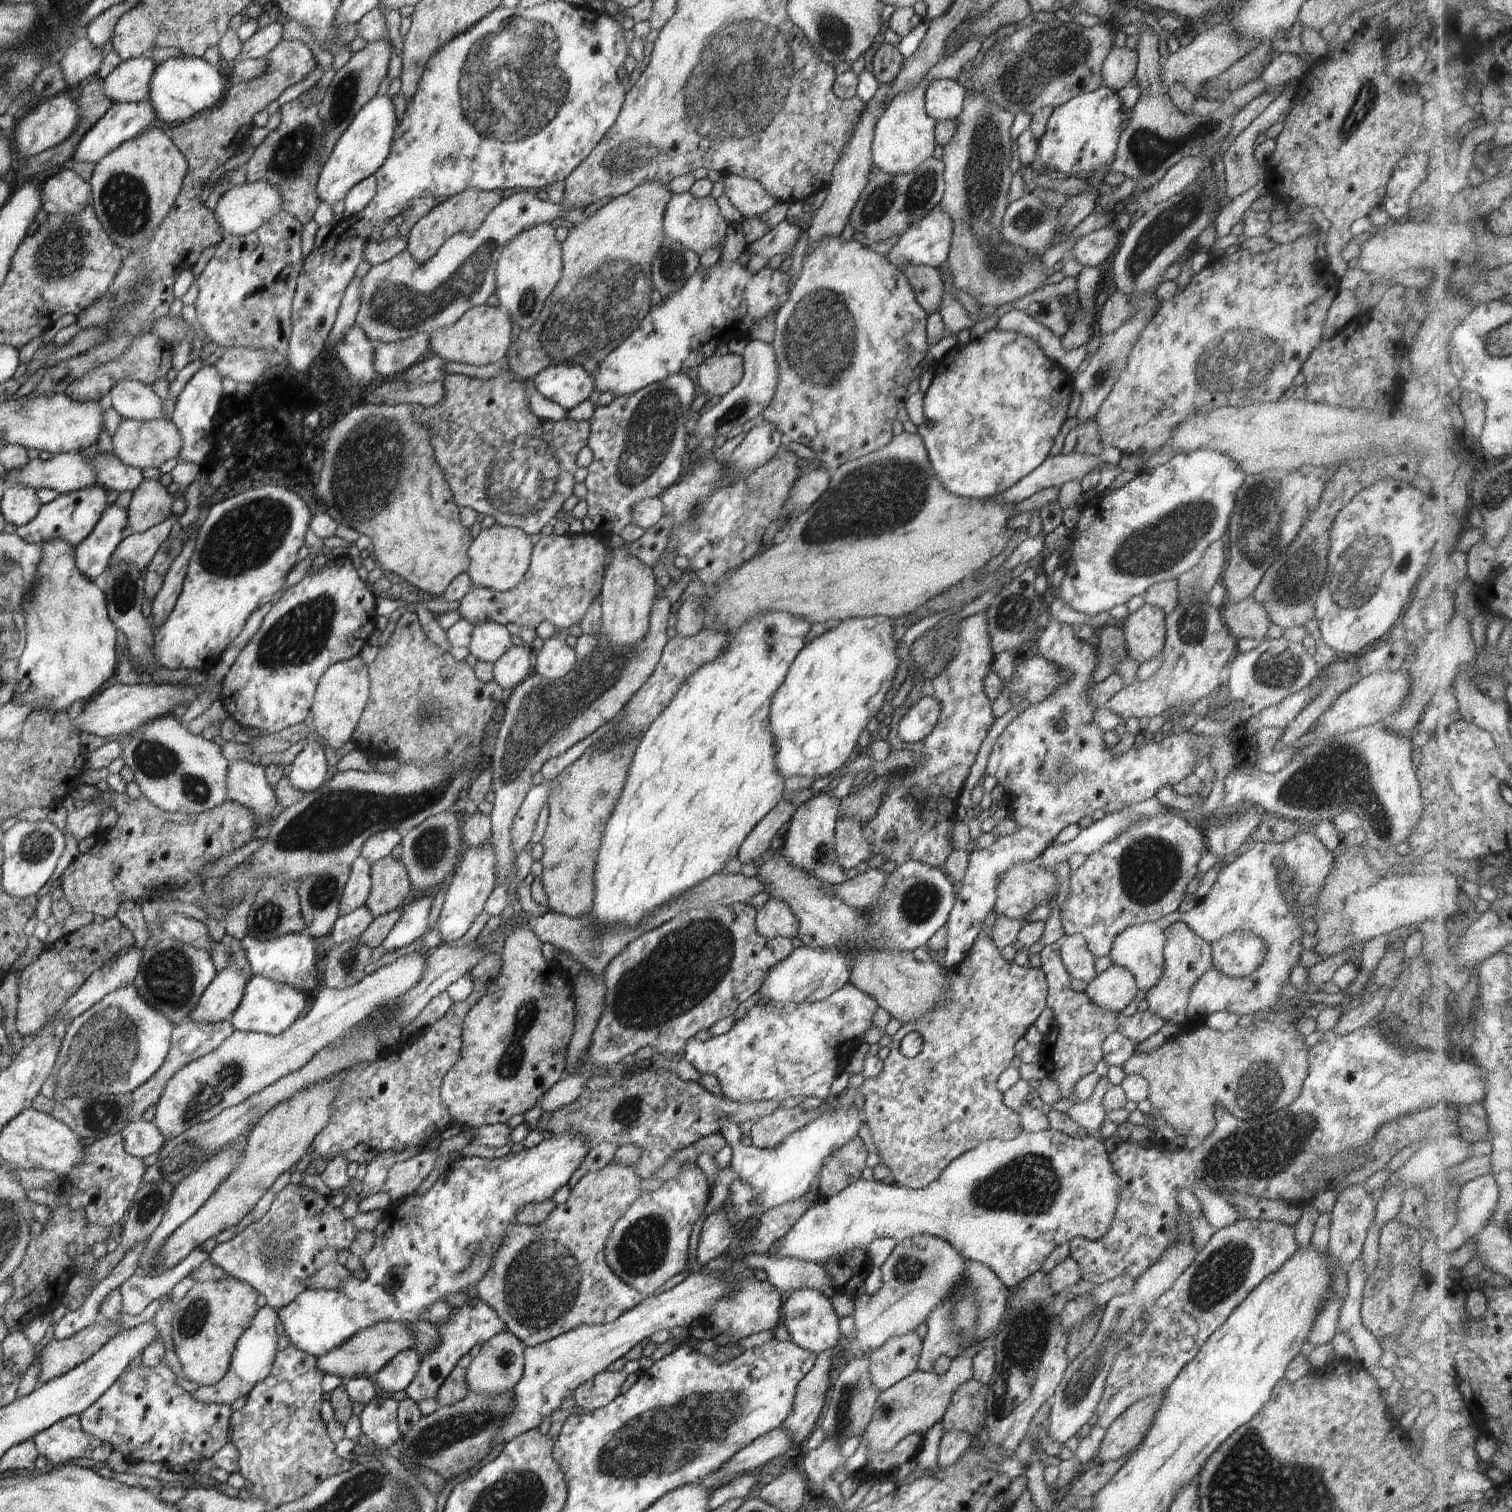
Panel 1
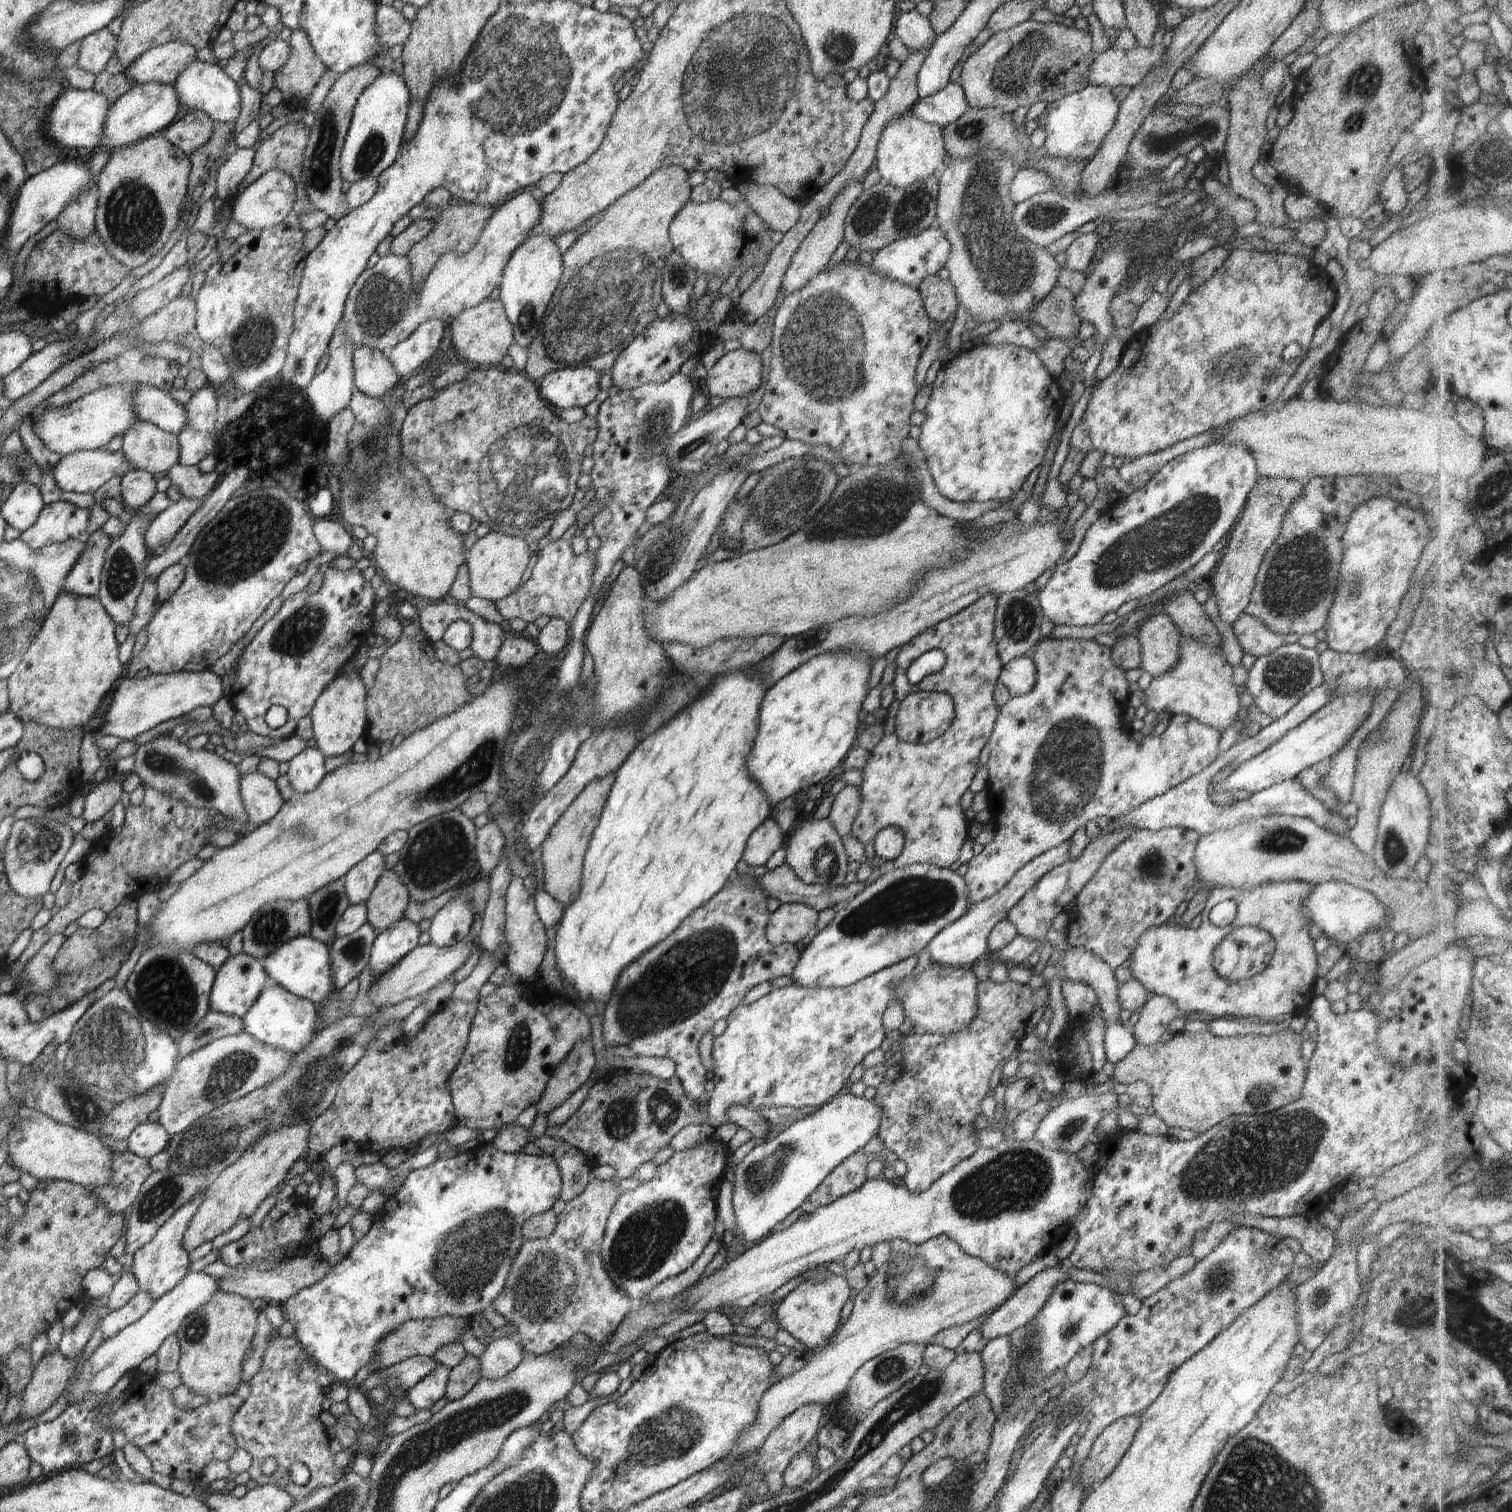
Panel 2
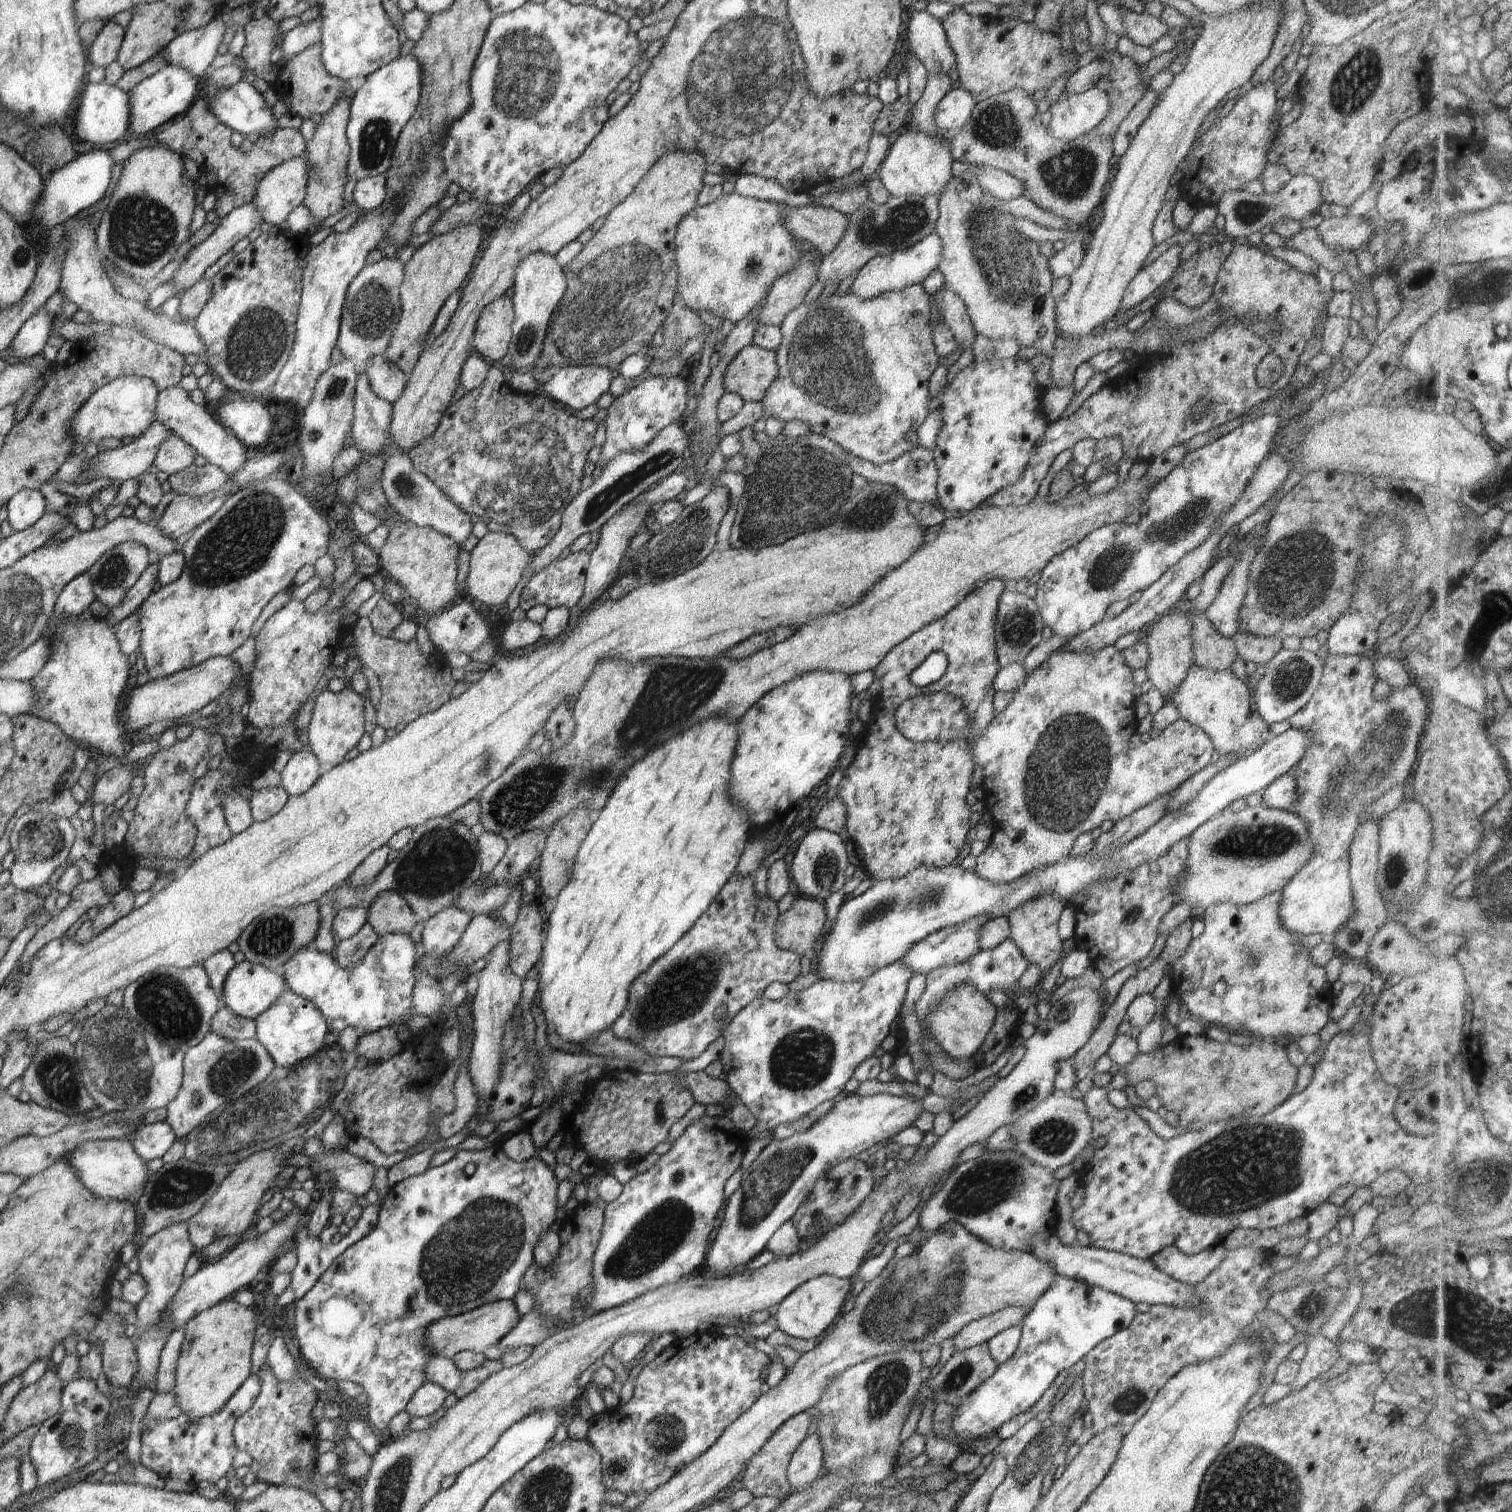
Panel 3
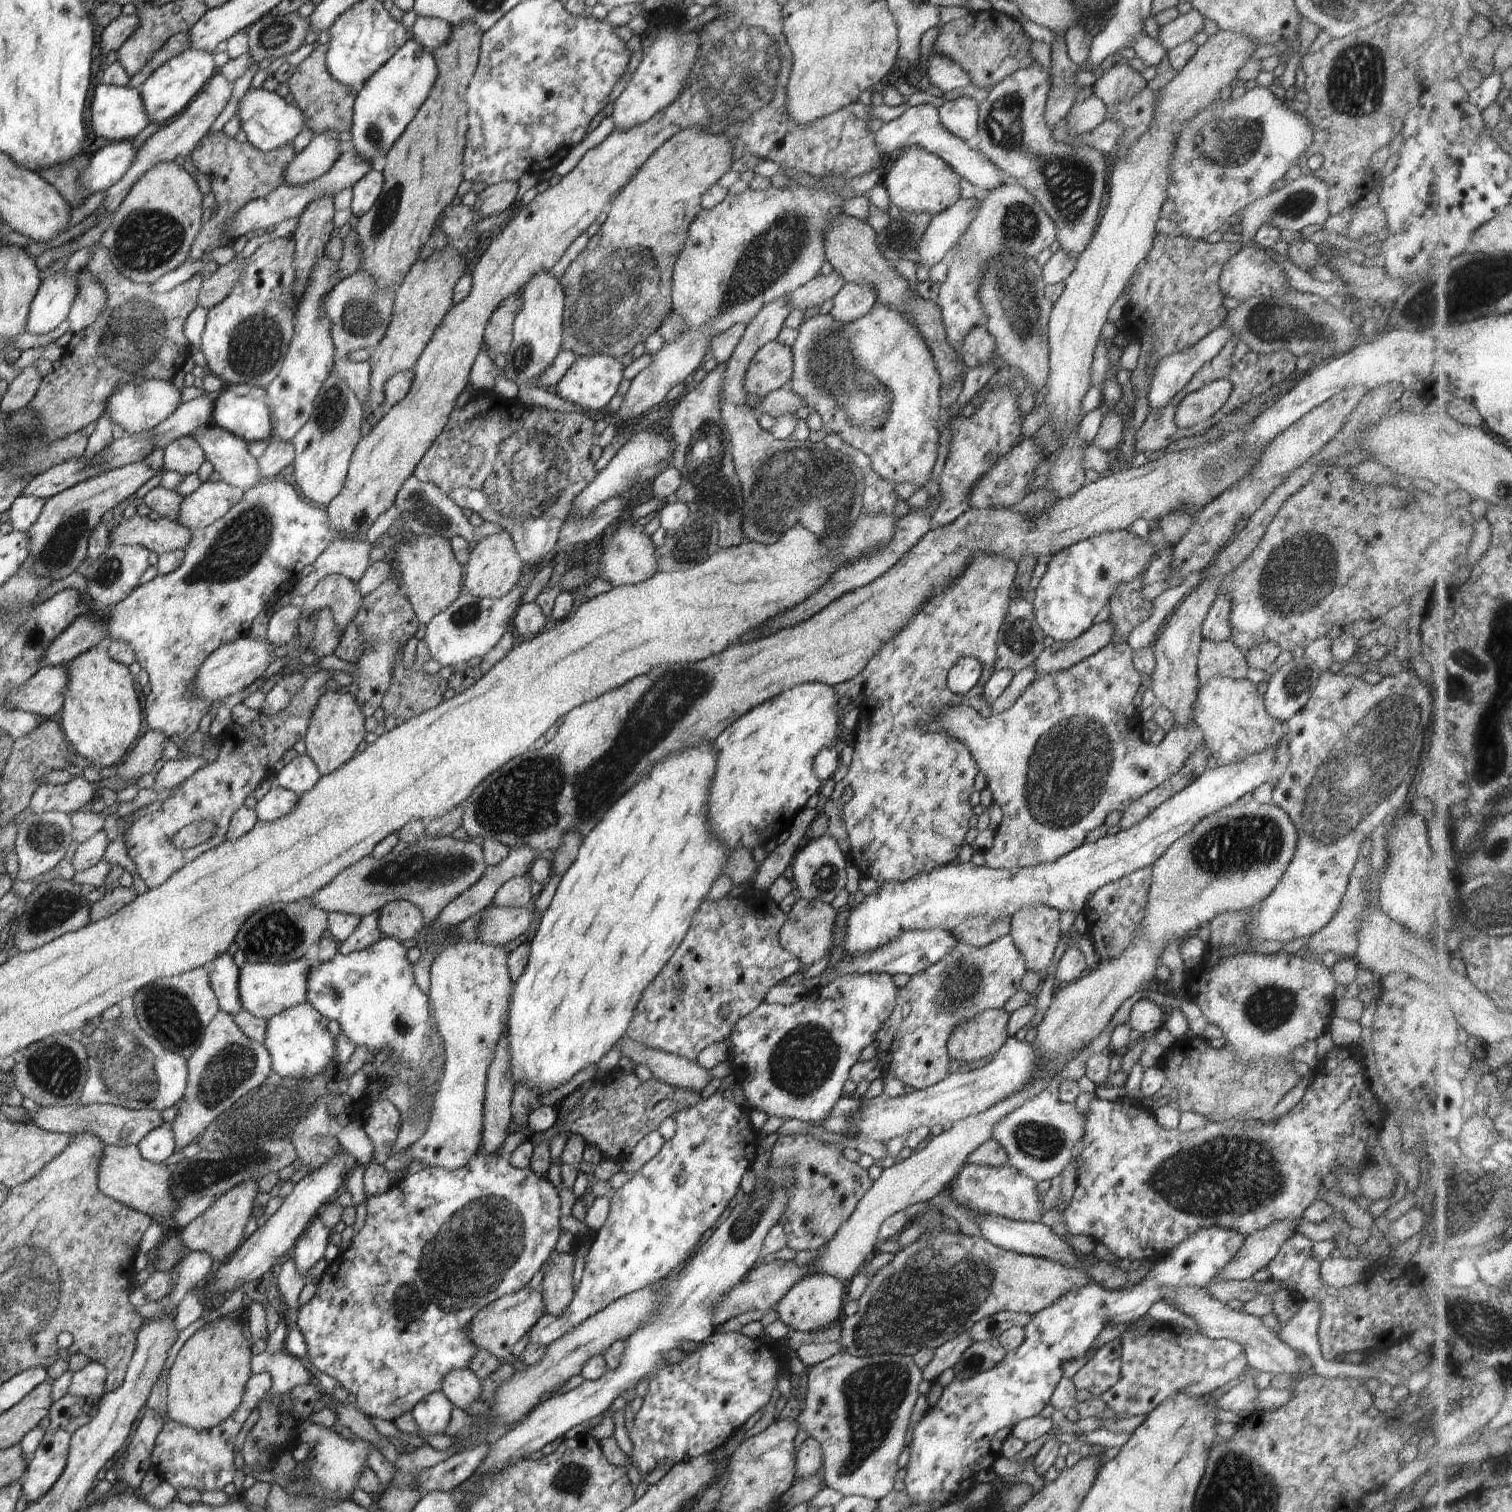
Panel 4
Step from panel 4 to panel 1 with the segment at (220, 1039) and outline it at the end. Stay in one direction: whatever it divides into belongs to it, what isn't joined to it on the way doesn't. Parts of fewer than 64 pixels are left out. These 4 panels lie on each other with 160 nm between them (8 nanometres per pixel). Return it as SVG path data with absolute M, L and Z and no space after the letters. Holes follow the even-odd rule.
M426 951L412 953L378 969L371 975L366 975L358 984L342 990L323 986L315 996L312 1008L306 1016L298 1017L282 1034L272 1036L244 1031L230 1033L230 1036L227 1036L226 1040L218 1045L218 1048L187 1064L170 1077L160 1100L155 1104L156 1113L152 1122L158 1127L165 1139L176 1138L189 1128L208 1122L227 1108L239 1105L282 1077L296 1072L306 1066L323 1048L327 1048L335 1040L358 1026L362 1019L366 1018L374 1009L380 1005L389 1004L390 999L404 996L413 984L423 978L426 958Z

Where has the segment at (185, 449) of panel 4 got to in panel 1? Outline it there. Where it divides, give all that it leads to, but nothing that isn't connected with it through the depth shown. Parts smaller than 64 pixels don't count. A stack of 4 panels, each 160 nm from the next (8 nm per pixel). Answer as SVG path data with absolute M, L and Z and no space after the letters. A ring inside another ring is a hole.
M164 417L149 421L121 418L120 425L111 435L113 454L131 467L162 468L170 459L177 460L183 445L182 435L176 425Z

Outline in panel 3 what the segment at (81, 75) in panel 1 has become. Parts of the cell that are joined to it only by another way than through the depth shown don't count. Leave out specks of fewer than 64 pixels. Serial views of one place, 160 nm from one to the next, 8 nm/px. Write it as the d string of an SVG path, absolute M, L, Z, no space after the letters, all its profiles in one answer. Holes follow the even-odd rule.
M108 21L97 34L96 40L89 46L88 58L91 58L92 64L106 69L116 61L124 35L124 28L115 21Z

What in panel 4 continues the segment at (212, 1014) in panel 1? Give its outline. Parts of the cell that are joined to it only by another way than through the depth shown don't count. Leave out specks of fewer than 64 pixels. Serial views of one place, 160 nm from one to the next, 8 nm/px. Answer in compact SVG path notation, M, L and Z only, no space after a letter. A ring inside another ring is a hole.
M305 957L289 963L251 963L246 961L239 968L237 982L239 1001L243 1009L256 1018L268 1020L295 1004L308 1001L306 998L306 981L307 972L311 968L312 963Z

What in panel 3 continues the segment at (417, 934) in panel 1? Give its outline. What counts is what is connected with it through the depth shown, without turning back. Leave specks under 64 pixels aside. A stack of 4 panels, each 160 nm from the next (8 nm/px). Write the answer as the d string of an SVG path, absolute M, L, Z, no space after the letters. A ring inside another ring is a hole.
M397 932L379 937L367 955L351 969L343 969L330 953L302 947L279 972L291 991L312 1001L329 1021L344 1018L362 1037L392 1025L409 1030L406 1023L411 1016L416 959L410 935Z

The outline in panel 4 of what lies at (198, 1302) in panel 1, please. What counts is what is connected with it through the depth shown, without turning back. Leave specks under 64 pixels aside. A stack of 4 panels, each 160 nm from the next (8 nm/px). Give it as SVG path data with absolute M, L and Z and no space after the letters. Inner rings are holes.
M224 1316L196 1331L180 1348L169 1370L167 1416L194 1430L206 1430L234 1414L251 1374L251 1345L246 1328Z

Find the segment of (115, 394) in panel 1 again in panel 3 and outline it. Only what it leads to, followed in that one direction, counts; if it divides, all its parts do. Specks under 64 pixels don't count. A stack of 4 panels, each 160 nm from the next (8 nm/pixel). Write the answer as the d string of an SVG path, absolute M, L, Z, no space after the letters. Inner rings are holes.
M179 384L159 391L155 406L155 420L169 428L186 444L193 446L197 454L204 456L208 463L220 467L229 478L245 465L253 452L218 420L215 420L206 411L205 405L194 403L188 392L184 391Z

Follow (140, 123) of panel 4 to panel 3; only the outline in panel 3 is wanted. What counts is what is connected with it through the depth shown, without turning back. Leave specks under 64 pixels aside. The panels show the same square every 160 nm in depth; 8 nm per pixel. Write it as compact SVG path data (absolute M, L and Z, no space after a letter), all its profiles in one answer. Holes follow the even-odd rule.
M102 82L88 83L83 86L82 99L78 106L78 113L75 114L75 122L71 125L70 134L75 140L90 142L97 148L104 144L114 144L116 140L122 141L129 138L129 102L128 95L118 87Z

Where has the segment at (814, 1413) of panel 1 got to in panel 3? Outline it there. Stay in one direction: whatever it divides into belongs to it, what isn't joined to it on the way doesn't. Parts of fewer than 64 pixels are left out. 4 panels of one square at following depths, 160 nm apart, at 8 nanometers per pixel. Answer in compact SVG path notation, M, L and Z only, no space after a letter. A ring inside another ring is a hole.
M804 1411L782 1424L745 1466L744 1478L742 1478L743 1488L750 1490L754 1497L785 1499L794 1490L787 1479L790 1459L798 1445L802 1444L808 1436L808 1428L812 1420L813 1417Z

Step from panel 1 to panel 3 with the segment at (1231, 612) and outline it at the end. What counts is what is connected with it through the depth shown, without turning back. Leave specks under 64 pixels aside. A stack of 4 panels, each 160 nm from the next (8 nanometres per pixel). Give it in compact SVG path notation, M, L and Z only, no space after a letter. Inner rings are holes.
M1240 630L1232 637L1232 640L1236 645L1238 656L1246 663L1253 662L1258 666L1266 664L1283 648L1282 640L1279 638L1254 636Z

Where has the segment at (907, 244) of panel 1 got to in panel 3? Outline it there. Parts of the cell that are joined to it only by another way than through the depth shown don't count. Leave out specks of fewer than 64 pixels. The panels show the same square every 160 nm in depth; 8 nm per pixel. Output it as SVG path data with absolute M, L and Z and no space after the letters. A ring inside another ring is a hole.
M934 232L925 236L920 242L906 250L894 251L892 254L878 254L869 260L855 275L848 292L861 299L869 299L883 292L899 291L912 285L922 285L922 282L939 268L942 258L942 239Z

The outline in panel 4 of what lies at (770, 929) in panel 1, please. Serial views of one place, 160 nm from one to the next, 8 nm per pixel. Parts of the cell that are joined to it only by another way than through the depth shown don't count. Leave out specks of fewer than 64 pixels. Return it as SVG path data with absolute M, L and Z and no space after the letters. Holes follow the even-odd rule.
M800 897L794 903L791 912L786 915L786 922L779 930L779 941L783 949L798 957L803 966L812 966L828 954L832 927L836 921L836 909L821 900L806 900Z

